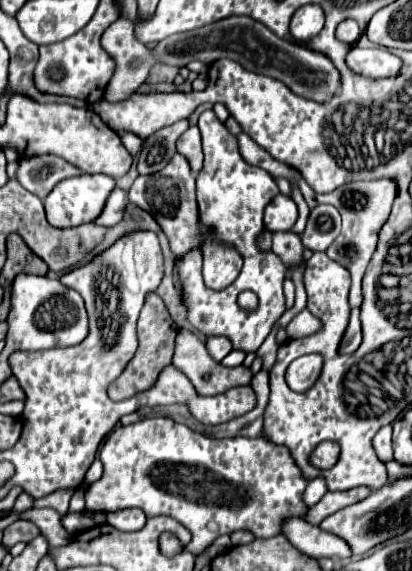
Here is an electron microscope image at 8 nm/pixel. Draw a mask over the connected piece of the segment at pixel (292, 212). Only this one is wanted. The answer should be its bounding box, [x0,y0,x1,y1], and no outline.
[272,194,298,230]

